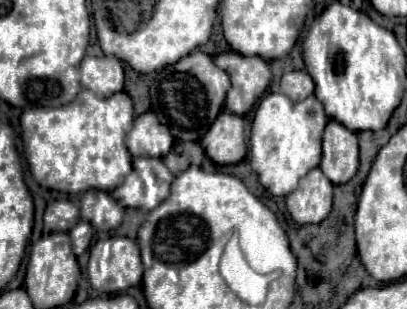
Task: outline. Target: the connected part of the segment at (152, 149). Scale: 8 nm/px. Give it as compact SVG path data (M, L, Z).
M144 112L134 120L134 128L126 136L126 146L132 156L166 156L174 145L174 138L166 126L154 116Z

